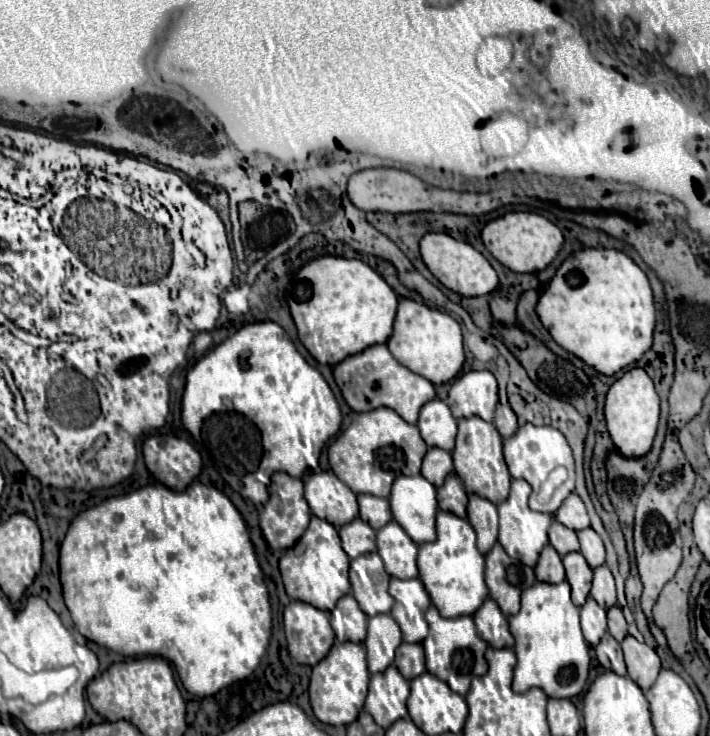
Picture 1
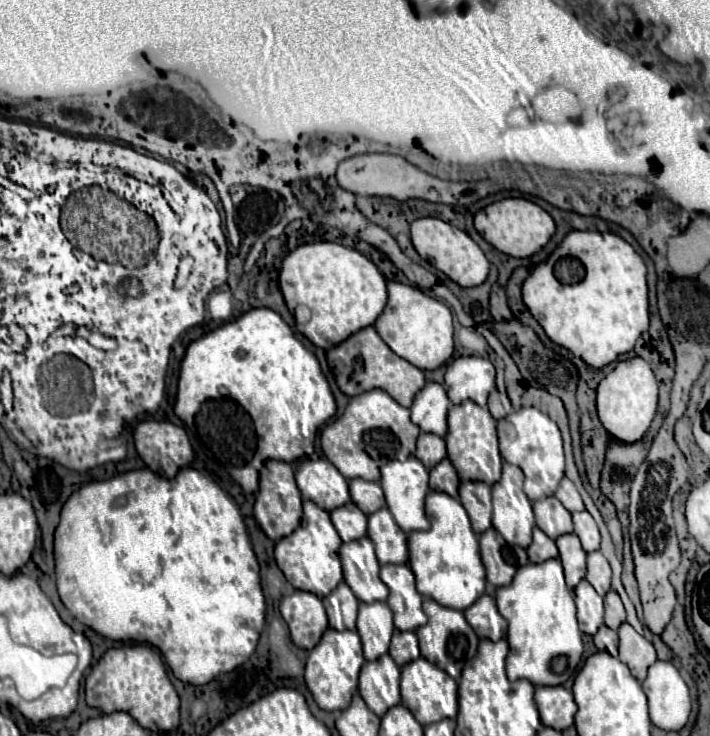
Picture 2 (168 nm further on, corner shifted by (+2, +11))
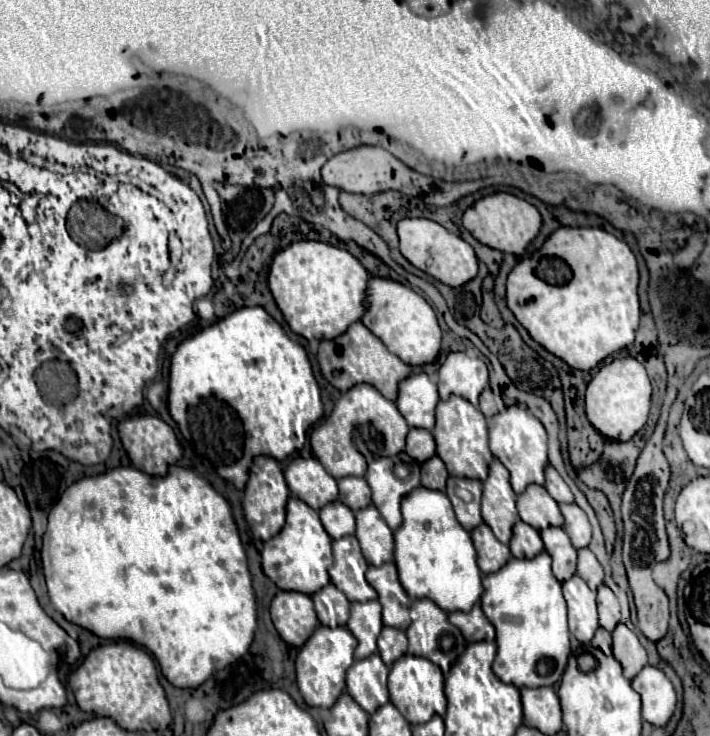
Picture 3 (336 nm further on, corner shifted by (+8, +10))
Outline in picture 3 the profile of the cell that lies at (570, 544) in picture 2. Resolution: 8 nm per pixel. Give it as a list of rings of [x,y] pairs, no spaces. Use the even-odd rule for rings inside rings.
[[[550,526],[548,530],[542,530],[540,536],[544,540],[544,550],[552,556],[552,572],[556,580],[566,582],[576,574],[576,548],[570,544],[570,538],[562,528]]]

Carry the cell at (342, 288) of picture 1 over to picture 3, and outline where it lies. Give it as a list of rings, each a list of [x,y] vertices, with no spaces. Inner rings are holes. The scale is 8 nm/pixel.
[[[314,240],[294,242],[280,250],[270,266],[268,286],[288,326],[306,340],[332,340],[366,312],[368,272],[350,252]]]

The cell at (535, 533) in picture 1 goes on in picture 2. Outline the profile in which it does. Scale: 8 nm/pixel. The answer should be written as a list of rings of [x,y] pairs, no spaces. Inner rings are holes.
[[[502,463],[502,477],[492,487],[492,525],[510,543],[528,547],[532,541],[534,511],[522,491],[524,473],[510,463]]]

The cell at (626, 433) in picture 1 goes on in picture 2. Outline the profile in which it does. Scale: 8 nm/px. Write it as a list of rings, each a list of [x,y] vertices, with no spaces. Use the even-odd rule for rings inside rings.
[[[642,357],[620,361],[596,389],[596,409],[604,429],[624,443],[640,441],[658,408],[658,383],[650,365]]]

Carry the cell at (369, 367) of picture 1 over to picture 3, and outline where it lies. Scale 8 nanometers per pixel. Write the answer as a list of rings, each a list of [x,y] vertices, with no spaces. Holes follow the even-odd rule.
[[[354,322],[342,336],[334,340],[322,340],[316,356],[322,368],[322,376],[340,392],[366,382],[372,384],[384,398],[396,402],[398,384],[410,376],[410,366],[404,364],[396,354],[388,352],[380,338],[376,338],[362,322]]]

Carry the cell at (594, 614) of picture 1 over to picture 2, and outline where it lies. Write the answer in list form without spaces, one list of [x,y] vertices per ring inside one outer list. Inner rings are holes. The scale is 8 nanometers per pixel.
[[[582,579],[574,589],[574,601],[578,609],[580,631],[586,635],[596,635],[598,627],[604,623],[604,599],[586,579]]]

